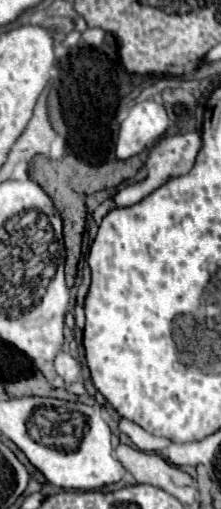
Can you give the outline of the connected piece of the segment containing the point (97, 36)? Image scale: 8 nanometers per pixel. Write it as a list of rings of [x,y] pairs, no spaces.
[[[88,28],[88,30],[82,32],[82,40],[84,40],[86,44],[90,44],[90,46],[100,46],[102,40],[104,40],[104,36],[106,36],[106,34],[104,34],[100,28]]]

